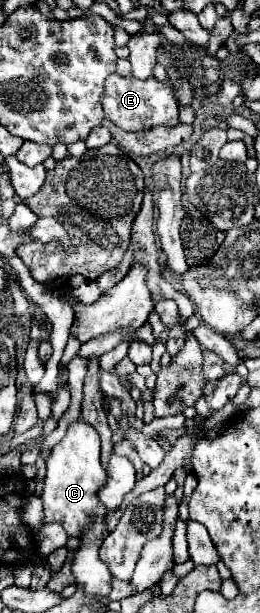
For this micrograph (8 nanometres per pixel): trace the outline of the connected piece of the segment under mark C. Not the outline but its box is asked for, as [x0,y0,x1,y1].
[41,419,107,537]

